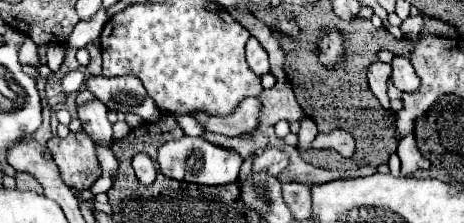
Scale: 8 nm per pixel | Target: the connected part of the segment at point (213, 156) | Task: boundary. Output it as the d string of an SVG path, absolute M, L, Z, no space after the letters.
M183 135L177 141L169 141L163 147L159 147L159 169L165 177L177 179L177 181L187 181L187 183L197 183L197 185L227 185L237 181L239 167L243 163L241 155L233 149L225 147L215 147L213 143L205 141L203 137L189 137Z

